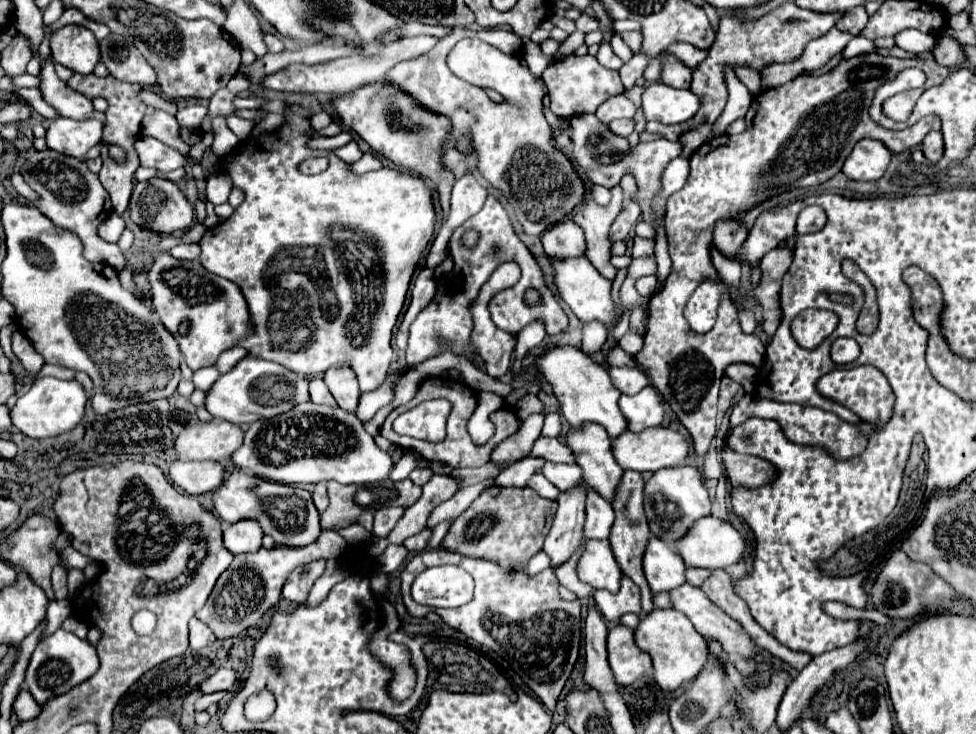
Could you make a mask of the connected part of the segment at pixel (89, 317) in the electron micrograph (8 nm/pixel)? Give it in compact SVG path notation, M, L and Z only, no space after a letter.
M7 203L7 205L3 205L1 221L3 221L3 227L5 227L5 235L7 235L7 257L3 261L3 297L15 307L15 319L21 327L21 331L25 331L25 335L31 339L35 349L45 357L45 363L67 367L67 369L73 369L73 371L85 371L93 379L95 391L97 391L97 397L93 397L93 409L101 415L105 415L109 411L115 411L115 409L121 409L121 407L127 407L129 403L141 403L141 401L155 401L155 399L171 397L175 393L179 381L181 381L179 365L181 365L183 355L181 355L181 349L179 349L177 341L171 337L171 333L165 329L165 325L155 323L155 319L153 319L155 313L153 313L153 307L151 307L151 295L147 291L143 291L143 299L135 297L133 291L129 291L121 285L119 275L111 265L99 265L99 263L85 261L83 255L81 255L83 245L81 245L79 237L75 237L71 231L63 231L63 229L55 227L35 207L25 207L25 205L19 205L19 203Z

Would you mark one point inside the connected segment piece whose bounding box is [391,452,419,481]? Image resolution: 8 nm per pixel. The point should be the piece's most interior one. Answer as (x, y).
(401, 470)

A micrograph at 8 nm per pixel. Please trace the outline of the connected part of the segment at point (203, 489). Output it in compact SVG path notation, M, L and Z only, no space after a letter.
M173 461L169 467L171 481L187 493L209 493L223 481L225 469L217 461Z

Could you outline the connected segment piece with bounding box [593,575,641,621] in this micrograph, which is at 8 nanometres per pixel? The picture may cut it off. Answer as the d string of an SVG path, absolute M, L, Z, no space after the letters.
M627 575L621 577L619 593L609 593L599 589L595 591L593 599L599 611L603 613L603 617L609 621L619 621L619 617L625 613L641 613L639 587Z

